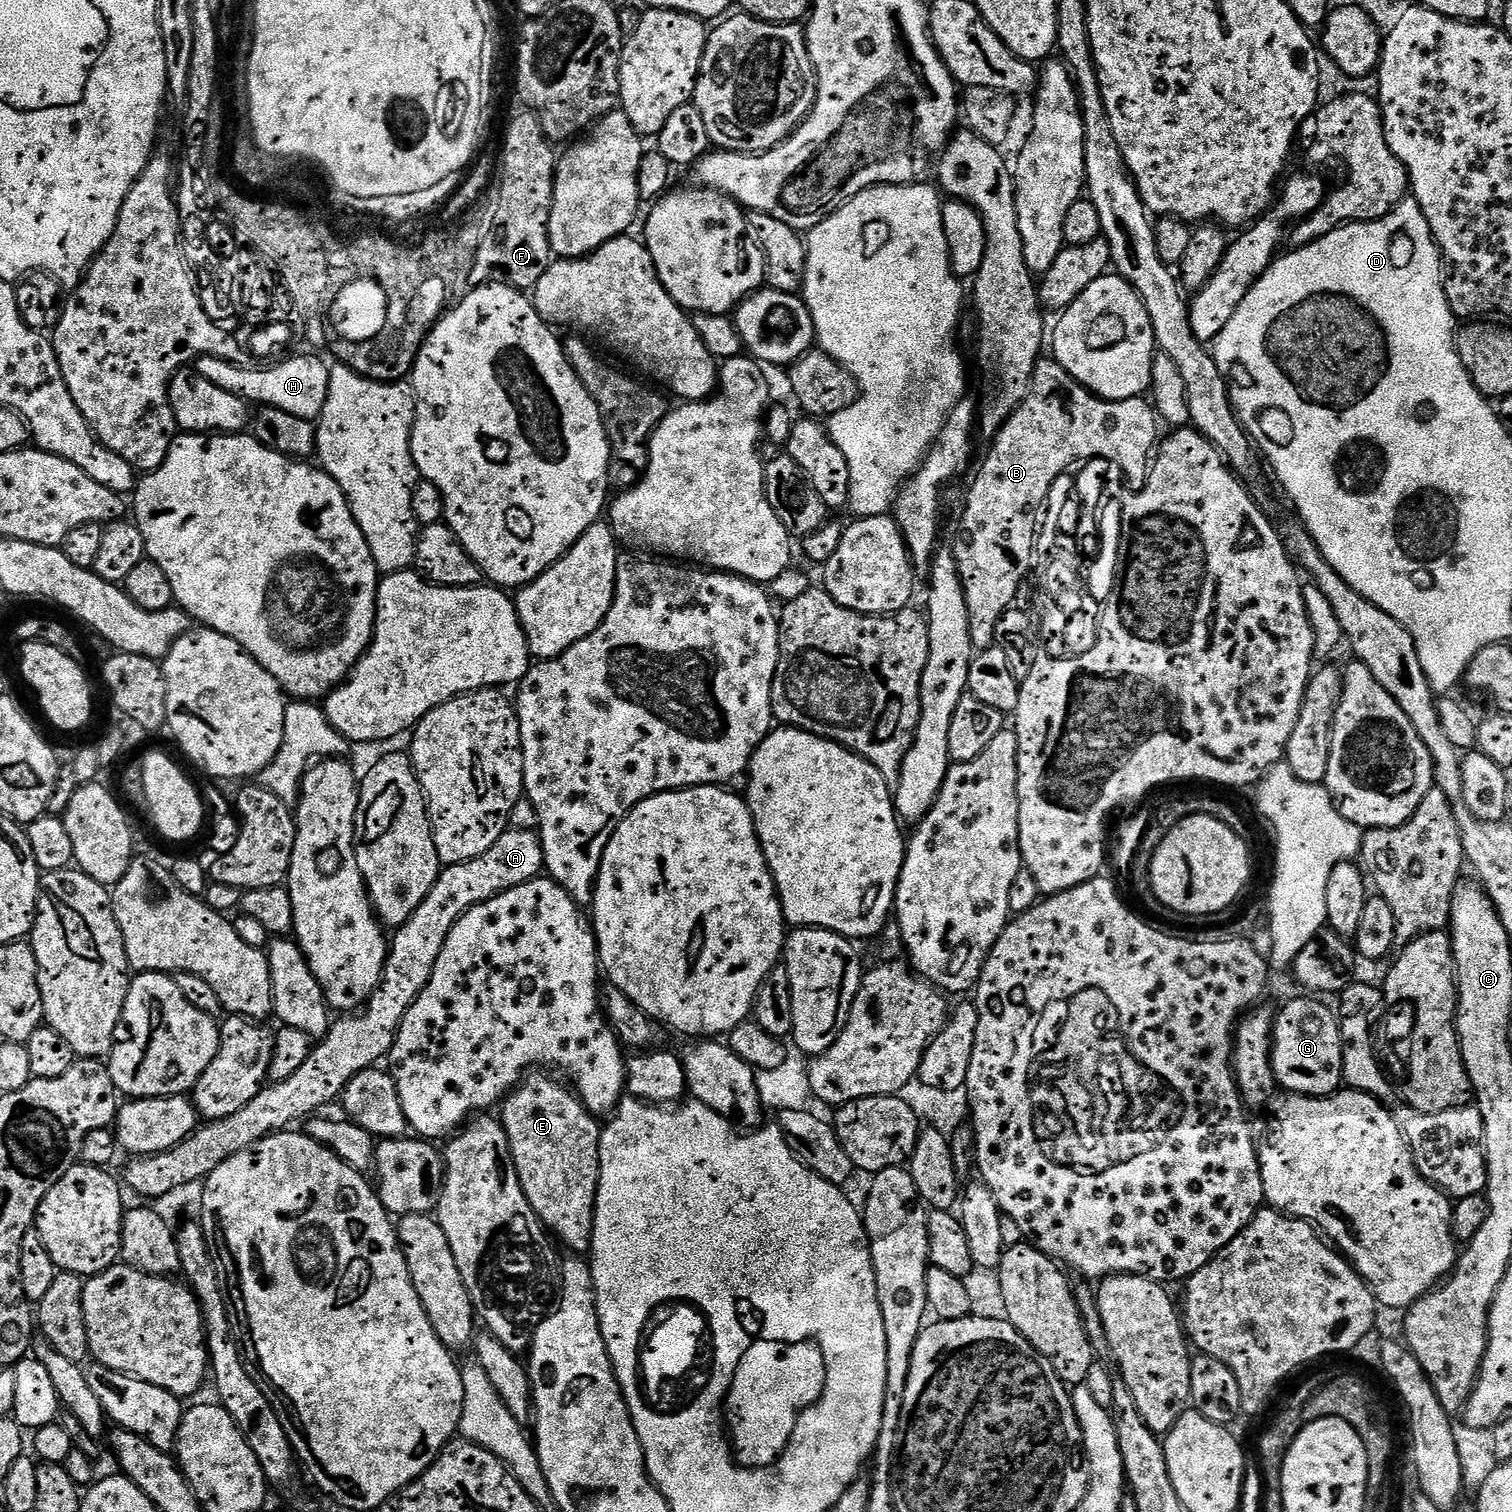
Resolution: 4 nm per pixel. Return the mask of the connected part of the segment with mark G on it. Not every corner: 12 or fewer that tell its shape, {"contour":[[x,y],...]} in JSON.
{"contour":[[1323,999],[1274,1016],[1272,1072],[1288,1094],[1341,1087],[1342,1038]]}

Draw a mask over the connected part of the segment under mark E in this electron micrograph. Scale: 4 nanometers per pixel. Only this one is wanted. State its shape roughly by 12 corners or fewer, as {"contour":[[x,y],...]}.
{"contour":[[567,1083],[503,1101],[518,1182],[557,1241],[592,1247],[602,1128]]}

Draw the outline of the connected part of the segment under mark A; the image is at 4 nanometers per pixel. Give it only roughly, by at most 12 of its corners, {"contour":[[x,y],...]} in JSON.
{"contour":[[509,827],[441,867],[395,929],[380,984],[290,1078],[123,1183],[160,1197],[339,1101],[391,1053],[452,927],[537,879],[539,835]]}

